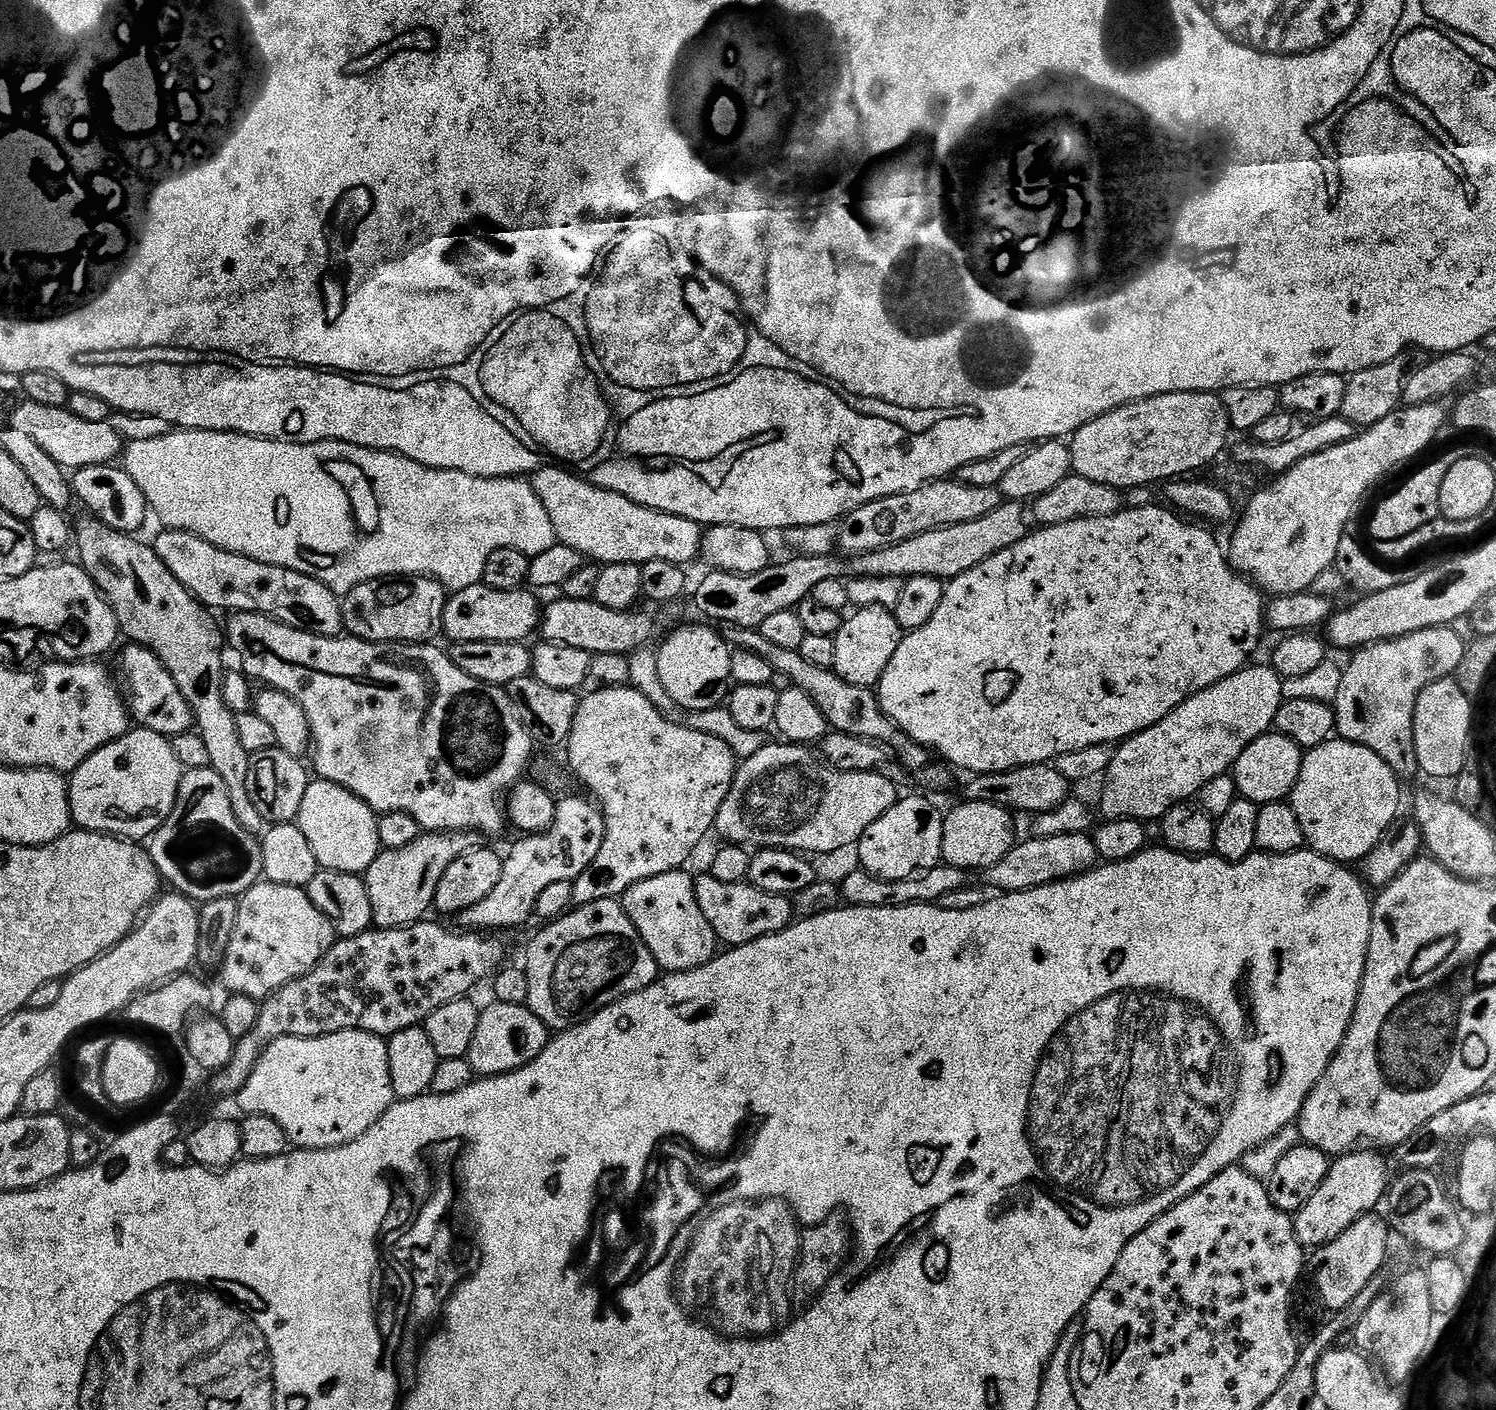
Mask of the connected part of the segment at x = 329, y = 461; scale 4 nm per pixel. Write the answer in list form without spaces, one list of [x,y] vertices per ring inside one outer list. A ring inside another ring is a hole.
[[[169,430],[162,438],[149,438],[147,442],[131,442],[123,449],[122,467],[134,478],[138,490],[144,492],[148,507],[164,523],[163,527],[177,532],[193,532],[214,547],[234,554],[242,554],[270,566],[294,570],[314,578],[326,585],[331,592],[347,594],[360,584],[384,582],[389,578],[411,578],[430,576],[443,584],[445,589],[461,592],[481,583],[487,559],[496,550],[513,548],[523,556],[533,558],[557,543],[556,531],[546,514],[546,506],[532,489],[531,483],[524,478],[478,478],[454,470],[427,468],[404,456],[390,452],[378,452],[374,448],[359,448],[341,440],[323,440],[313,444],[291,444],[285,440],[263,440],[261,436],[243,436],[237,432],[197,432],[195,430]]]

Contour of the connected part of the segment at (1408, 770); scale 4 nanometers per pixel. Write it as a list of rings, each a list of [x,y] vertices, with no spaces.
[[[1452,626],[1431,628],[1416,632],[1413,636],[1404,636],[1401,640],[1372,644],[1369,648],[1359,649],[1353,655],[1356,657],[1349,662],[1348,669],[1343,669],[1334,711],[1341,721],[1348,720],[1346,738],[1374,750],[1401,778],[1420,772],[1420,763],[1414,750],[1414,706],[1418,702],[1418,694],[1422,694],[1422,690],[1426,690],[1426,686],[1430,686],[1435,680],[1445,679],[1449,674],[1455,673],[1463,660],[1466,640],[1456,630]]]

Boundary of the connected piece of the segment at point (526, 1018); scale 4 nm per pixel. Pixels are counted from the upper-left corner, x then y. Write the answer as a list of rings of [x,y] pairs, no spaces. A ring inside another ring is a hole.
[[[492,1002],[488,1009],[485,1007],[480,1013],[478,1030],[474,1034],[474,1042],[470,1042],[466,1060],[477,1077],[505,1076],[535,1060],[549,1036],[550,1029],[532,1013],[531,1008]]]

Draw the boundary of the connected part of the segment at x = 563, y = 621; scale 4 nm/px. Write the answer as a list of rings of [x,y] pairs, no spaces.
[[[568,597],[545,607],[541,617],[540,635],[545,643],[578,649],[588,655],[629,656],[647,647],[654,636],[654,624],[637,611],[616,612],[606,610],[592,600],[572,600]]]

